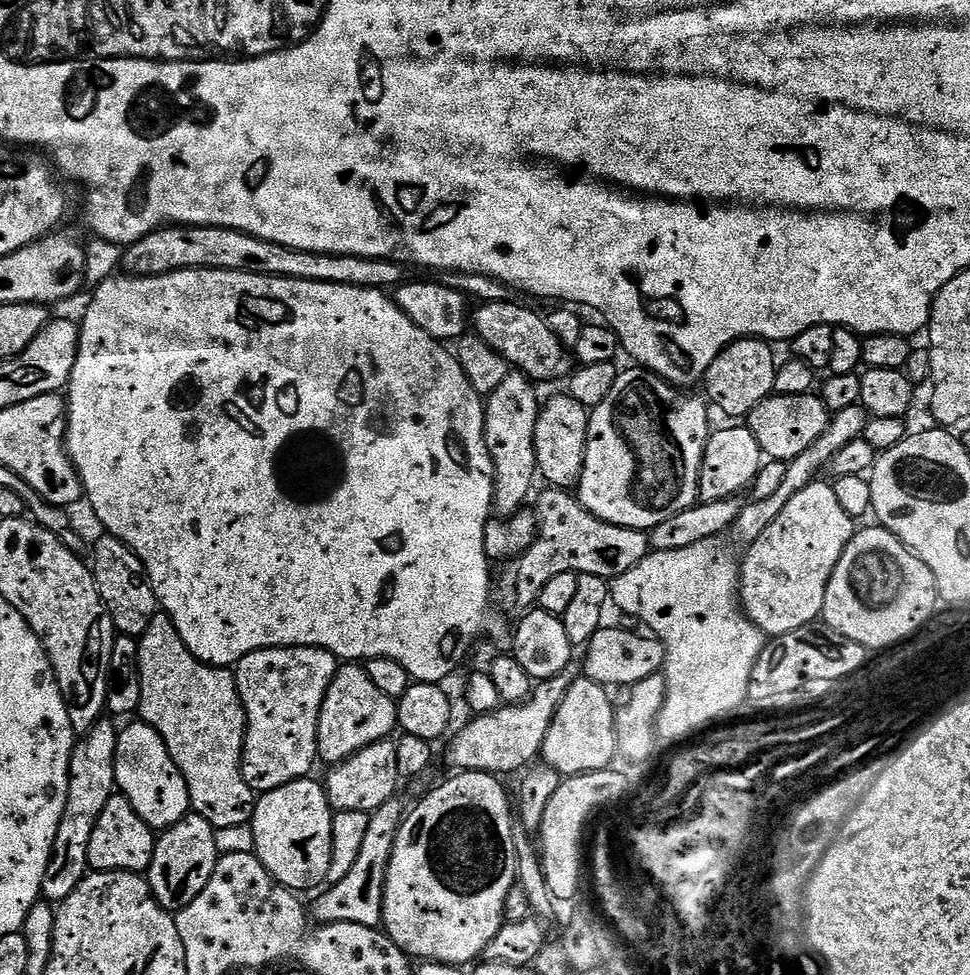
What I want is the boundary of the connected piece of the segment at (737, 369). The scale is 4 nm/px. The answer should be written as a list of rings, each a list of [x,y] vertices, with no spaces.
[[[745,338],[734,341],[714,356],[705,367],[702,381],[702,387],[708,391],[707,399],[711,407],[721,408],[728,416],[744,418],[752,412],[754,406],[773,395],[776,392],[778,359],[772,353],[772,348],[769,341]]]

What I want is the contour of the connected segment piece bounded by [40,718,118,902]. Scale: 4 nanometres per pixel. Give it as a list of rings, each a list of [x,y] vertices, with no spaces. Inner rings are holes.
[[[108,718],[97,720],[91,732],[77,743],[70,758],[70,786],[66,810],[54,838],[52,857],[40,887],[43,899],[48,902],[63,902],[74,894],[76,887],[89,875],[88,847],[90,834],[94,834],[94,825],[98,823],[98,814],[102,814],[106,802],[117,791],[115,778],[115,748],[118,733],[117,726]]]

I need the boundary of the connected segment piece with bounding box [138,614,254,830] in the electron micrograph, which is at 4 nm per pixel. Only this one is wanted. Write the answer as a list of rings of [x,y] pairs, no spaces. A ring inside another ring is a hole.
[[[157,614],[150,622],[150,626],[146,626],[144,633],[139,636],[138,643],[138,666],[140,667],[140,685],[142,686],[142,698],[140,699],[139,719],[149,724],[161,735],[165,740],[165,746],[169,748],[170,758],[173,759],[174,766],[181,771],[182,778],[186,780],[186,786],[189,787],[189,802],[191,811],[195,815],[206,818],[206,822],[212,824],[213,829],[226,827],[242,827],[247,825],[252,819],[252,810],[254,807],[254,793],[252,787],[244,781],[244,775],[240,769],[240,763],[244,757],[244,733],[246,731],[246,721],[244,719],[244,703],[240,701],[240,691],[236,685],[236,674],[231,667],[213,668],[210,664],[203,664],[194,654],[190,654],[190,650],[182,642],[182,638],[178,634],[178,630],[174,626],[174,622],[169,616]]]

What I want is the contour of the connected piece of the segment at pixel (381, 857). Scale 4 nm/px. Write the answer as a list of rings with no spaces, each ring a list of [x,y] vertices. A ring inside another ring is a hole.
[[[393,798],[386,801],[377,812],[370,815],[370,826],[366,826],[366,839],[362,841],[362,851],[358,853],[358,858],[354,862],[354,866],[350,870],[350,874],[346,874],[346,878],[342,878],[342,882],[325,887],[319,893],[313,904],[310,904],[310,916],[317,925],[322,924],[357,924],[358,926],[366,926],[367,928],[380,928],[384,919],[384,887],[386,886],[386,870],[388,863],[392,857],[392,847],[396,841],[396,835],[400,829],[406,815],[406,807],[400,801],[400,798]]]

